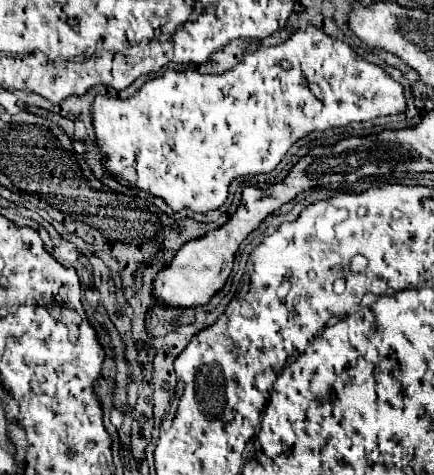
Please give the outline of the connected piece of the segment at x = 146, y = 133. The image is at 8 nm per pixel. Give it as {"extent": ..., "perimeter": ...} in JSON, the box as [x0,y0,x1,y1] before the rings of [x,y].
{"extent":[93,26,405,212],"perimeter":[[[307,26],[305,30],[297,30],[287,42],[271,46],[263,64],[247,64],[247,56],[249,54],[245,54],[235,68],[219,76],[199,74],[195,70],[167,70],[127,100],[97,96],[93,104],[93,124],[105,168],[125,186],[135,186],[165,198],[173,210],[191,208],[193,212],[207,212],[225,202],[233,178],[273,172],[287,150],[309,132],[405,110],[405,96],[399,82],[355,54],[349,44],[329,38],[321,28]]]}

